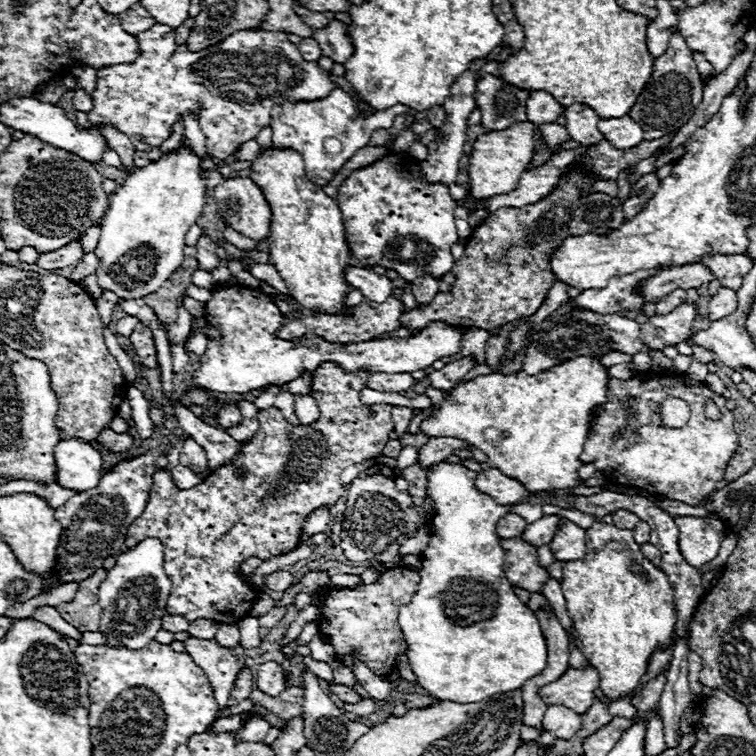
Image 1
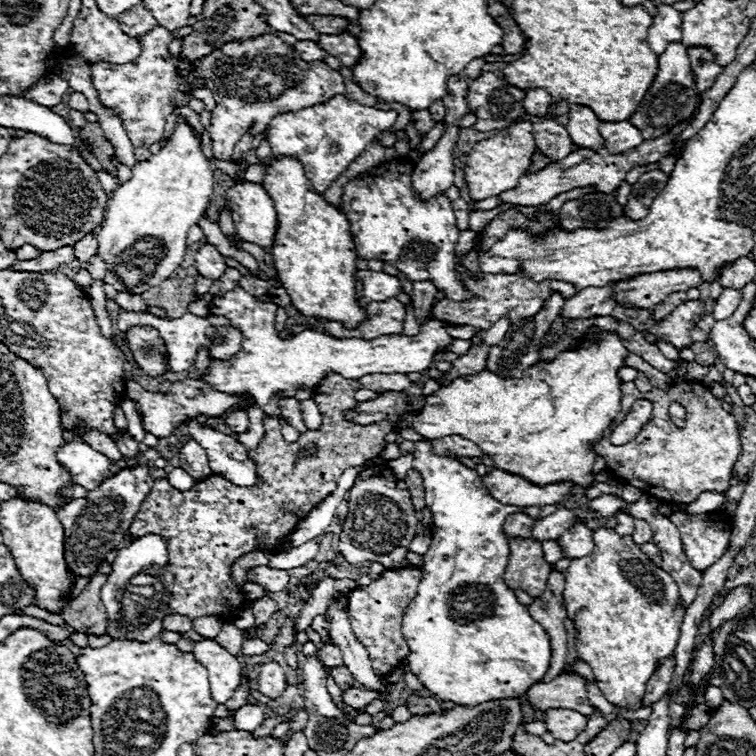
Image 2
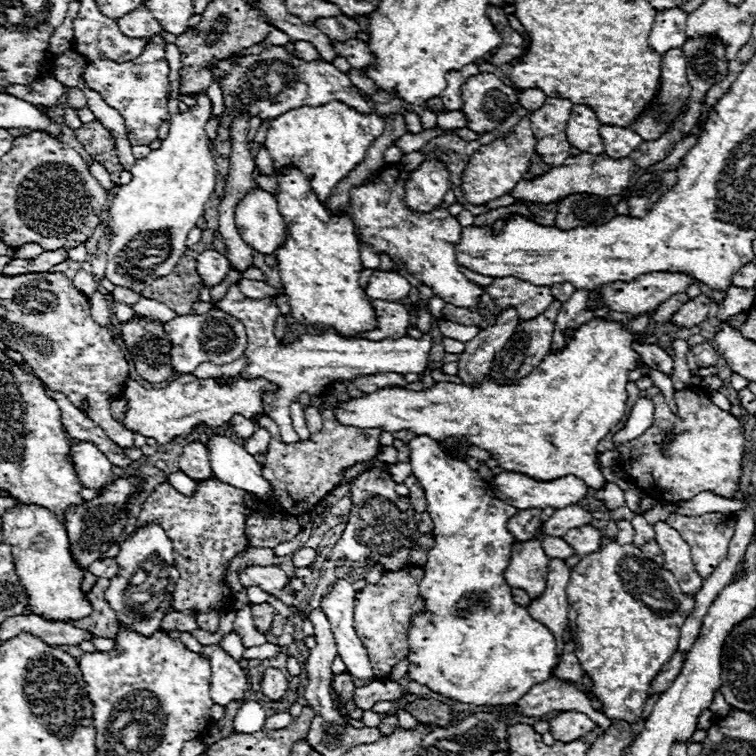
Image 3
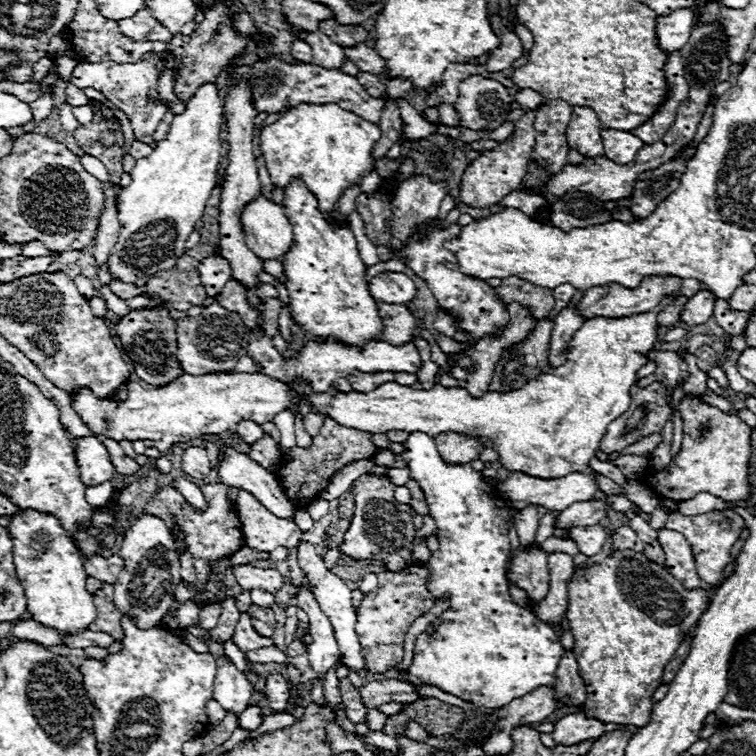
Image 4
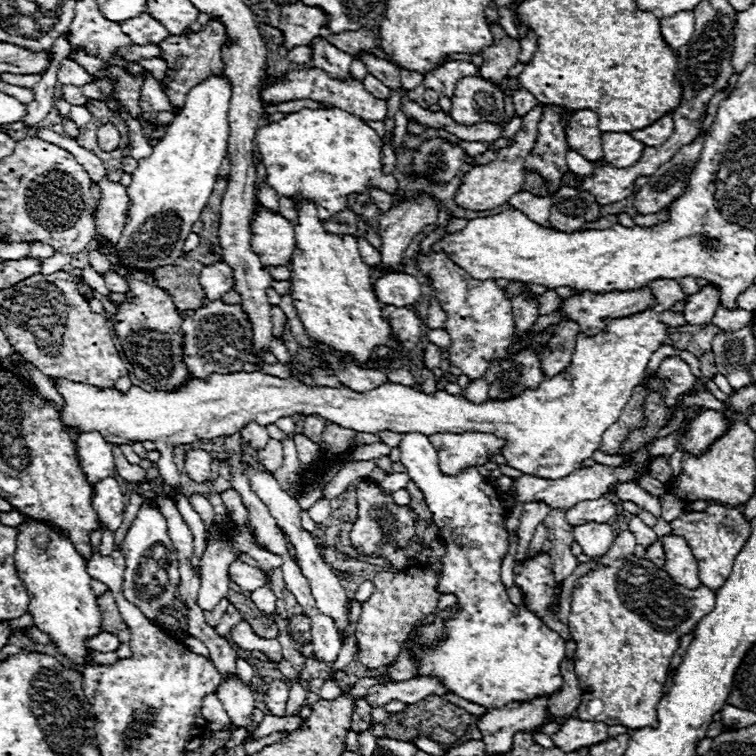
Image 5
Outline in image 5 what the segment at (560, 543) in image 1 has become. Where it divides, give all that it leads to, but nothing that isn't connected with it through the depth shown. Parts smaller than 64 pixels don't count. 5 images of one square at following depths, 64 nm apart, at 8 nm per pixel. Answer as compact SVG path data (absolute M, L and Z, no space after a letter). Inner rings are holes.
M588 522L574 528L574 540L582 546L586 556L602 556L614 542L614 530L608 524Z

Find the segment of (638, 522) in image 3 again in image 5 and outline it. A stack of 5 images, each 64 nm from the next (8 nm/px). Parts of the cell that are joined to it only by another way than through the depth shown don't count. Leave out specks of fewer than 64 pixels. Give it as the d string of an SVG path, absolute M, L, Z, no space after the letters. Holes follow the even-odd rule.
M634 516L630 520L630 532L636 536L636 548L638 548L638 552L644 552L650 546L650 542L658 540L656 532L652 528L648 528L638 516Z

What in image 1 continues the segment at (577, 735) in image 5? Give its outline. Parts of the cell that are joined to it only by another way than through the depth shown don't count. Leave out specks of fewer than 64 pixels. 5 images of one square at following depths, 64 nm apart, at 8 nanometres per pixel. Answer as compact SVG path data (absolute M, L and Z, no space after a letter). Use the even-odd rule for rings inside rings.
M560 704L548 706L544 714L544 730L548 730L554 738L572 738L580 730L580 714Z

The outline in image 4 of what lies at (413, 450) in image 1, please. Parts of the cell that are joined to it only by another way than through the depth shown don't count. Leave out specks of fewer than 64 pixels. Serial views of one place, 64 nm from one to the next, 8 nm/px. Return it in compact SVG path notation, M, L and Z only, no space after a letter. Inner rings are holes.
M388 468L388 480L396 486L404 486L408 480L410 480L410 474L408 474L408 468Z

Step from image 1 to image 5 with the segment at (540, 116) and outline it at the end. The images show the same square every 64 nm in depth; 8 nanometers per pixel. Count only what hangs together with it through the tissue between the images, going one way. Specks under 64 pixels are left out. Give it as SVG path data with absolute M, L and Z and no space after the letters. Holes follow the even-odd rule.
M516 90L514 96L512 96L512 102L514 102L514 108L516 108L516 116L524 116L528 110L532 110L534 106L538 106L540 102L534 98L534 94L526 92L526 90Z

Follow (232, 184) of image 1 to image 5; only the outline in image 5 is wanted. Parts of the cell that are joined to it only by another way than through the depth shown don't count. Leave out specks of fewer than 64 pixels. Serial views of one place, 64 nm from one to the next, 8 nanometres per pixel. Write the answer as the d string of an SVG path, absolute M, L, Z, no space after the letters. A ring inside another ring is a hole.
M256 206L252 214L252 240L254 252L262 258L264 266L288 266L296 250L292 224L280 214L264 206Z

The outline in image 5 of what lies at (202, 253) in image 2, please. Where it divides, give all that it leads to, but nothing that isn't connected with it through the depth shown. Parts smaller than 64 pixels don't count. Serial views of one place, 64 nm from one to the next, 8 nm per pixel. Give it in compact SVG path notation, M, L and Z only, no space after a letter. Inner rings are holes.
M222 260L214 262L210 266L204 266L202 274L200 274L200 284L202 284L208 300L218 300L222 294L226 294L234 286L232 268Z

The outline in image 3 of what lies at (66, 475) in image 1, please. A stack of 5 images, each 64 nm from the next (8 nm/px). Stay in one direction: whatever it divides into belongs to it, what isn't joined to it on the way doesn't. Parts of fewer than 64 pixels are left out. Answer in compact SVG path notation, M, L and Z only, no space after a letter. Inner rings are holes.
M78 440L70 446L70 462L74 462L74 470L84 488L102 488L112 474L110 460L92 444Z

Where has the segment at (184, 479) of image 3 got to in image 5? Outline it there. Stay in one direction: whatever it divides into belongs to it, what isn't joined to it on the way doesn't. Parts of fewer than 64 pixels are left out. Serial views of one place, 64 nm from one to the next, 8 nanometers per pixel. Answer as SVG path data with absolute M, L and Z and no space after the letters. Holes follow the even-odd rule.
M198 492L190 494L190 496L188 496L188 502L190 502L190 504L192 504L192 508L200 514L200 518L206 522L206 526L210 526L210 524L212 524L212 520L214 520L214 512L212 512L210 502L208 502L202 494L198 494Z

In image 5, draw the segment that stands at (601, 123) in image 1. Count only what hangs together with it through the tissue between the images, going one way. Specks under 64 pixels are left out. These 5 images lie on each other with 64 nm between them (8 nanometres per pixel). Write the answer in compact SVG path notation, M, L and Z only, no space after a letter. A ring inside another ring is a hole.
M604 132L602 134L604 160L616 168L628 168L638 162L644 144L632 138L628 132Z

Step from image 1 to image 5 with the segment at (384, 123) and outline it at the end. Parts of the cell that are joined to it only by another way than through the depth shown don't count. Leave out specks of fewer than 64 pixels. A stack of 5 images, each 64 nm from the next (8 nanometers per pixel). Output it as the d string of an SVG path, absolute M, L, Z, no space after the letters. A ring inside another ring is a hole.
M302 108L286 118L262 126L256 134L258 152L266 166L268 184L278 196L314 200L318 218L328 220L346 208L346 196L376 182L384 192L396 192L398 180L382 174L380 136L360 118L340 108Z

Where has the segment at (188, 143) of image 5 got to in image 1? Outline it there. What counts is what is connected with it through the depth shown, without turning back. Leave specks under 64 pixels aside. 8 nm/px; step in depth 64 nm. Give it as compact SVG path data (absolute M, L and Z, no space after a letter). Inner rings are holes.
M180 148L172 156L162 156L158 162L150 162L144 168L136 168L128 180L110 194L110 210L102 216L102 230L94 254L100 258L98 264L98 286L112 290L120 300L144 298L158 290L184 260L184 236L196 222L206 204L206 184L200 172L200 158L188 148Z

